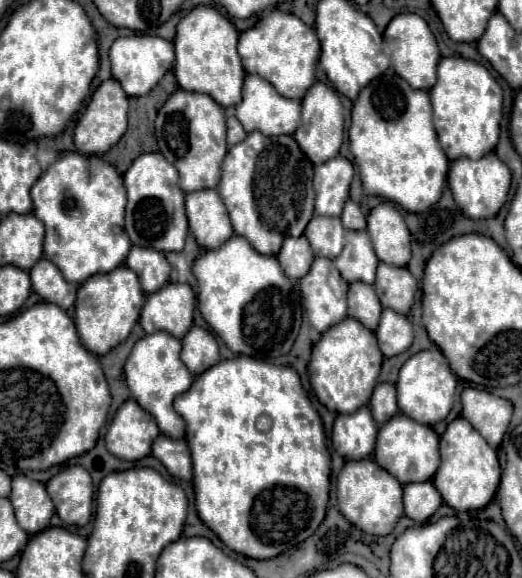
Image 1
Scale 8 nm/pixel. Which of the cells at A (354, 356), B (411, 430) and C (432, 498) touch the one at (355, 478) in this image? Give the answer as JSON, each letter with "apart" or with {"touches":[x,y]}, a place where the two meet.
{"A":"apart","B":{"touches":[387,471]},"C":{"touches":[402,501]}}

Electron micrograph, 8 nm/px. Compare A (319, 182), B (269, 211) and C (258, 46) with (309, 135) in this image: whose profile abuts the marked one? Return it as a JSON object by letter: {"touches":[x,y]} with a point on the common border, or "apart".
{"A":{"touches":[326,160]},"B":{"touches":[302,150]},"C":{"touches":[308,89]}}

